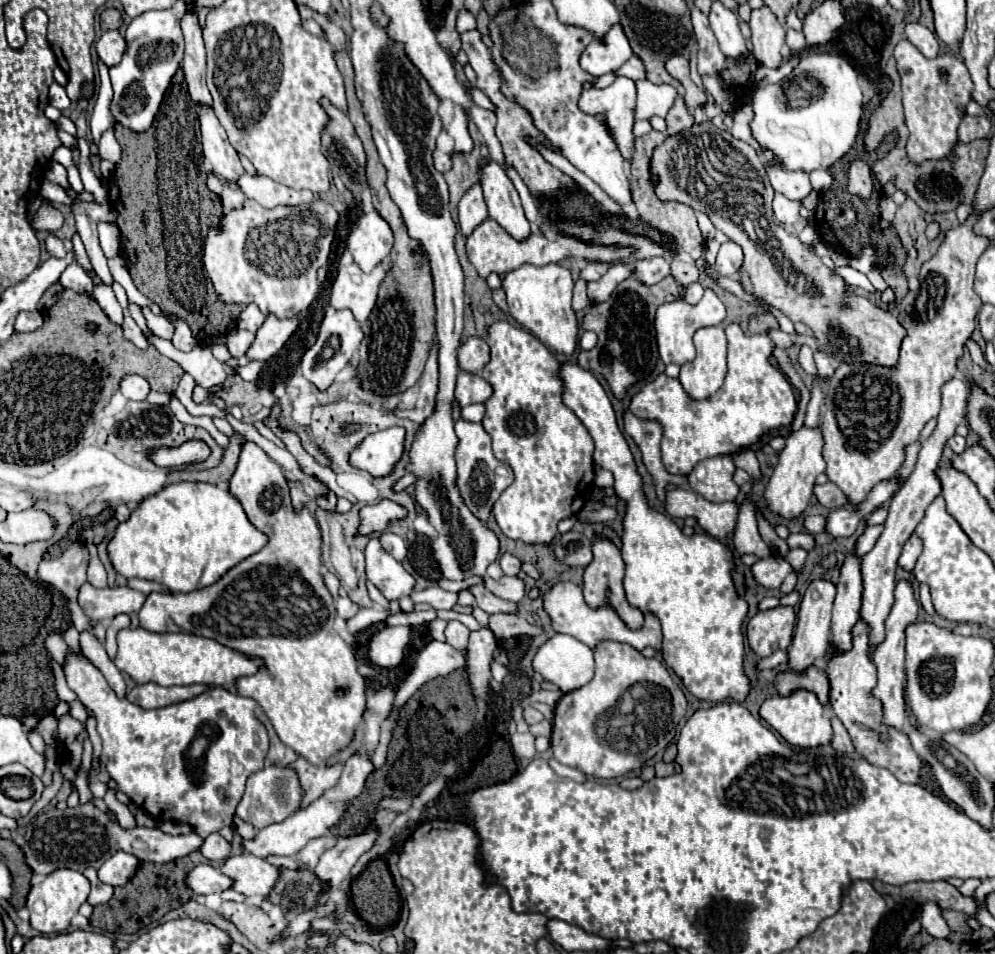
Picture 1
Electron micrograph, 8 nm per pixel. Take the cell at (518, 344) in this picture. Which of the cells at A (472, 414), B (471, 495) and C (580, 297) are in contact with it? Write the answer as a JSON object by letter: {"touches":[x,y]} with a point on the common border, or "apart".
{"A":{"touches":[484,412]},"B":{"touches":[499,460]},"C":"apart"}

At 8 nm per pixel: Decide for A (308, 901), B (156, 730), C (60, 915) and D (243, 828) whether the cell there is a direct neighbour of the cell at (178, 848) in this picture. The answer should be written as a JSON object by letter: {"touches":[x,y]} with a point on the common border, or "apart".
{"A":"apart","B":{"touches":[198,834]},"C":{"touches":[61,868]},"D":"apart"}

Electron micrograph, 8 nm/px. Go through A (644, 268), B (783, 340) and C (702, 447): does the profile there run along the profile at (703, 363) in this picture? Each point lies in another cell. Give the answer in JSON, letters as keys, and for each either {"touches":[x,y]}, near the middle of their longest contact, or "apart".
{"A":"apart","B":"apart","C":{"touches":[723,381]}}

